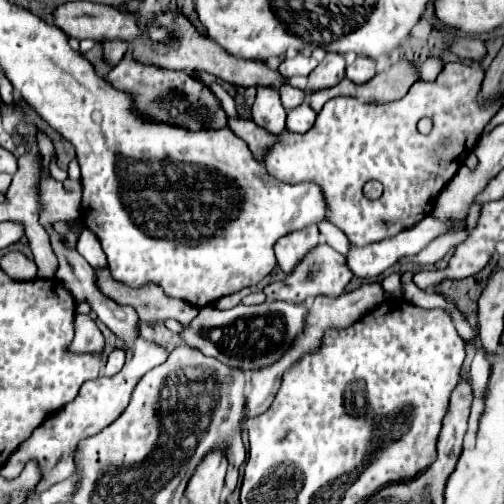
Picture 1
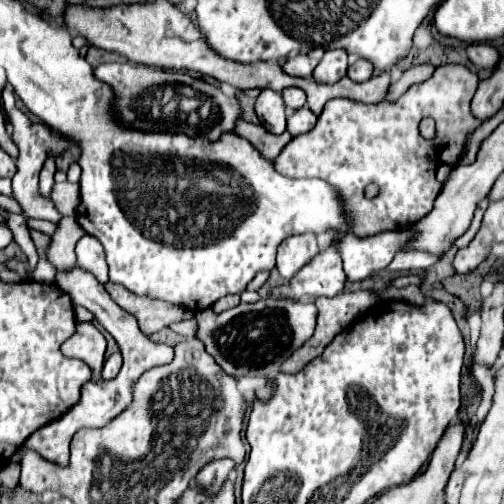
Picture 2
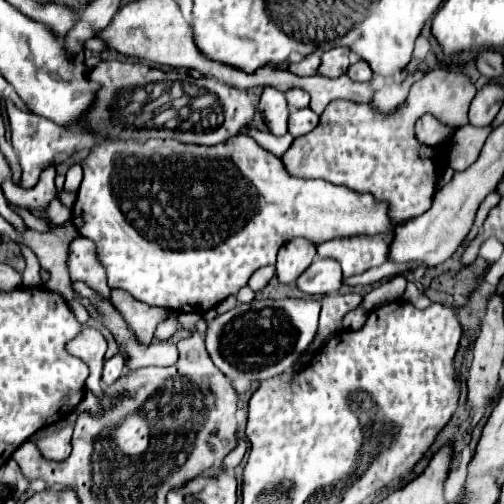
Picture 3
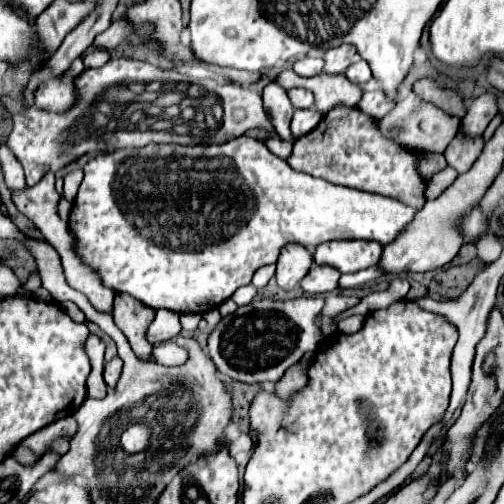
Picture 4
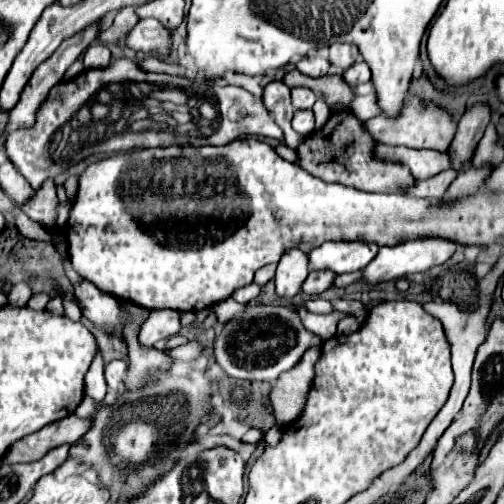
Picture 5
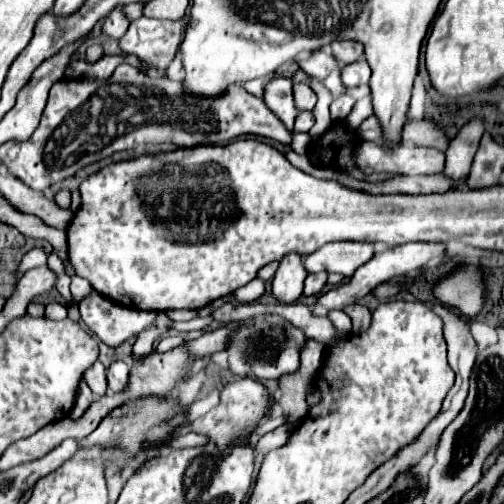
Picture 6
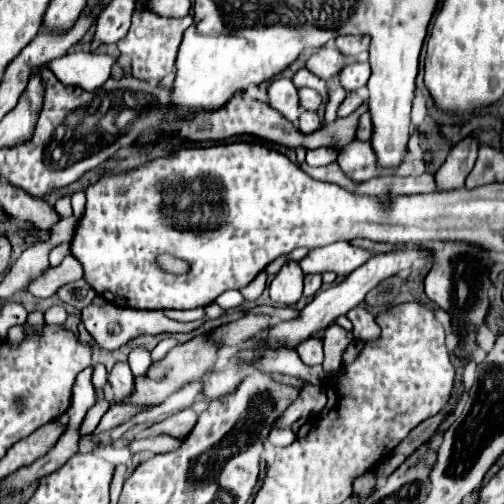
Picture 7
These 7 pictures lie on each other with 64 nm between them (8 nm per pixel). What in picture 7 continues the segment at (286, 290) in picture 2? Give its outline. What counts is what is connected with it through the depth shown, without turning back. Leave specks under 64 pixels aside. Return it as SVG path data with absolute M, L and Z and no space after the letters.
M310 274L304 278L304 296L314 296L322 288L322 274Z

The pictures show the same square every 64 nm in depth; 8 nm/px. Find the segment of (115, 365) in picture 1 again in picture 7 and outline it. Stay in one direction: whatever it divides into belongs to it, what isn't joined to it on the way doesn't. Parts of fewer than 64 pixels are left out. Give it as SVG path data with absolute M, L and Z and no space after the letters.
M118 362L108 374L108 384L114 390L114 400L122 402L122 398L130 396L134 388L134 376L130 372L130 366L126 362Z

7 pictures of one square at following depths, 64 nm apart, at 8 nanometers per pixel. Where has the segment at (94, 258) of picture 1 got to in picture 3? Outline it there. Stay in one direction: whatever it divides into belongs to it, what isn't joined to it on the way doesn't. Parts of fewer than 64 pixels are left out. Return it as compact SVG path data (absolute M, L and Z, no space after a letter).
M84 236L76 238L70 244L70 258L68 258L70 278L84 280L90 288L98 292L102 298L110 298L110 286L106 284L104 266L98 262L96 244Z

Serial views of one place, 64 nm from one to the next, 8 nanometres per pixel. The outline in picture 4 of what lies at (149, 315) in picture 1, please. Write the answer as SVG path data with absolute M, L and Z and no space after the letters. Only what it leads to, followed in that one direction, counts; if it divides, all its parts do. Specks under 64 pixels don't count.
M116 294L114 298L112 316L138 358L148 358L152 352L153 345L146 340L146 330L155 314L154 308L146 308L146 304L136 302L128 294Z

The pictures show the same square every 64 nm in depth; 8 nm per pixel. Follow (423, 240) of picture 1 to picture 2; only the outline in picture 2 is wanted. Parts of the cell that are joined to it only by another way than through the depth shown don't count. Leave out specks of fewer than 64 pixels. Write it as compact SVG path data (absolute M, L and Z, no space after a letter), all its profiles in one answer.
M412 230L384 232L370 238L356 238L352 234L346 234L338 244L338 252L342 254L348 280L364 280L374 272L384 270L412 238Z

